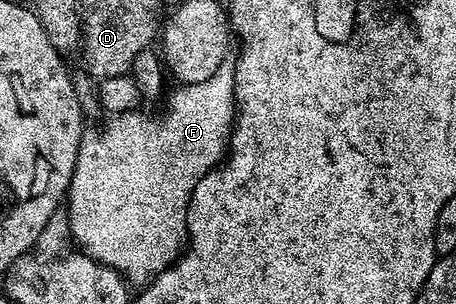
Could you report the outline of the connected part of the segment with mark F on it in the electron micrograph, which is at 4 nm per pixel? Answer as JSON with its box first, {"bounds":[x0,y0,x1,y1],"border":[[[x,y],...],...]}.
{"bounds":[64,64,236,283],"border":[[[223,64],[206,82],[196,83],[195,85],[179,84],[177,88],[178,90],[171,95],[170,102],[166,105],[166,117],[149,117],[148,114],[142,113],[143,111],[119,113],[106,119],[110,121],[104,122],[102,129],[96,130],[95,133],[90,133],[90,131],[83,132],[82,142],[76,155],[76,167],[72,171],[70,187],[66,190],[64,198],[64,212],[66,218],[70,220],[70,236],[73,244],[78,244],[75,246],[85,253],[87,257],[97,261],[98,264],[111,265],[117,273],[121,273],[127,282],[130,283],[135,283],[134,281],[142,281],[141,283],[149,282],[178,260],[180,254],[188,245],[186,208],[190,202],[192,191],[204,174],[209,173],[211,169],[217,169],[222,164],[228,153],[230,135],[234,128],[236,116],[233,64]]]}

